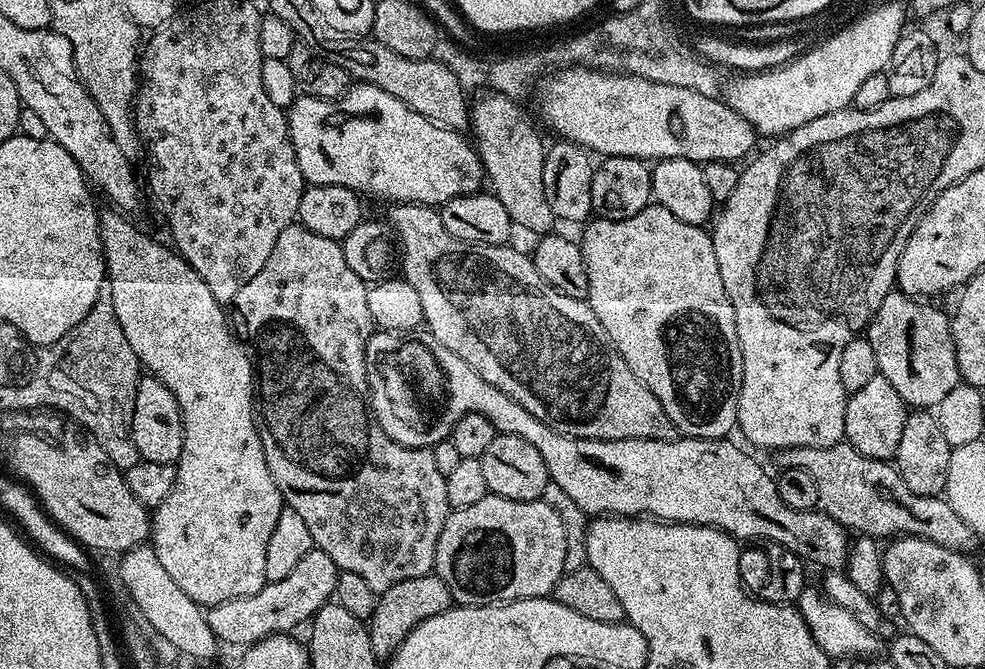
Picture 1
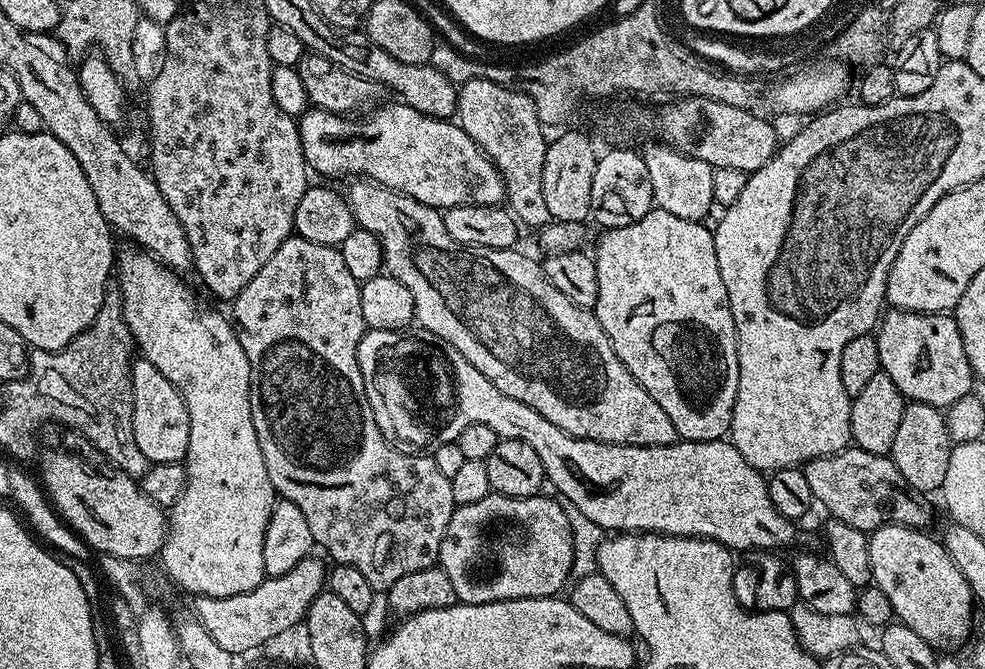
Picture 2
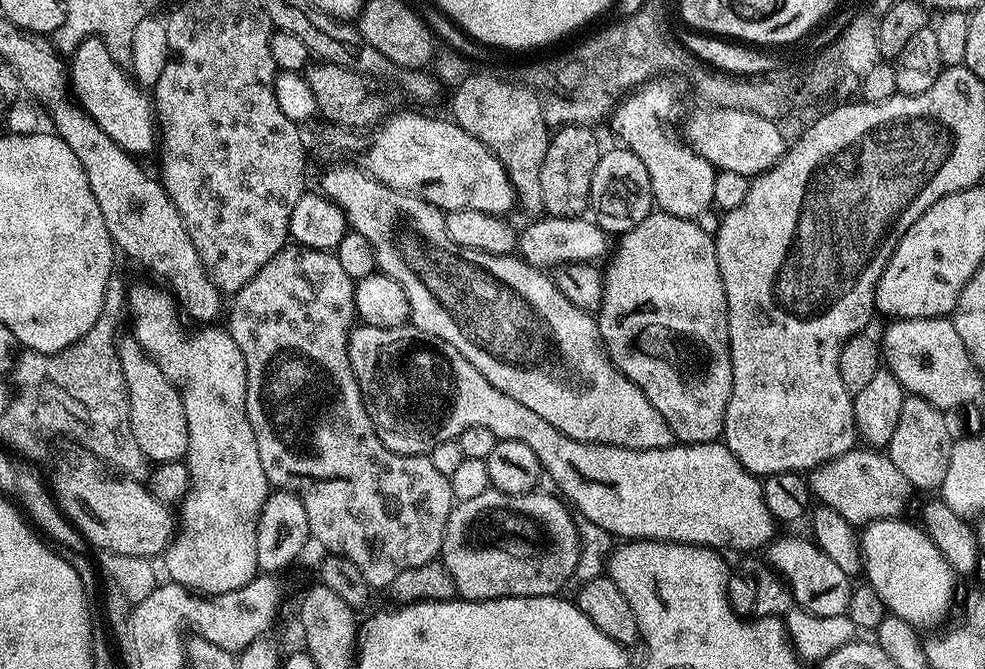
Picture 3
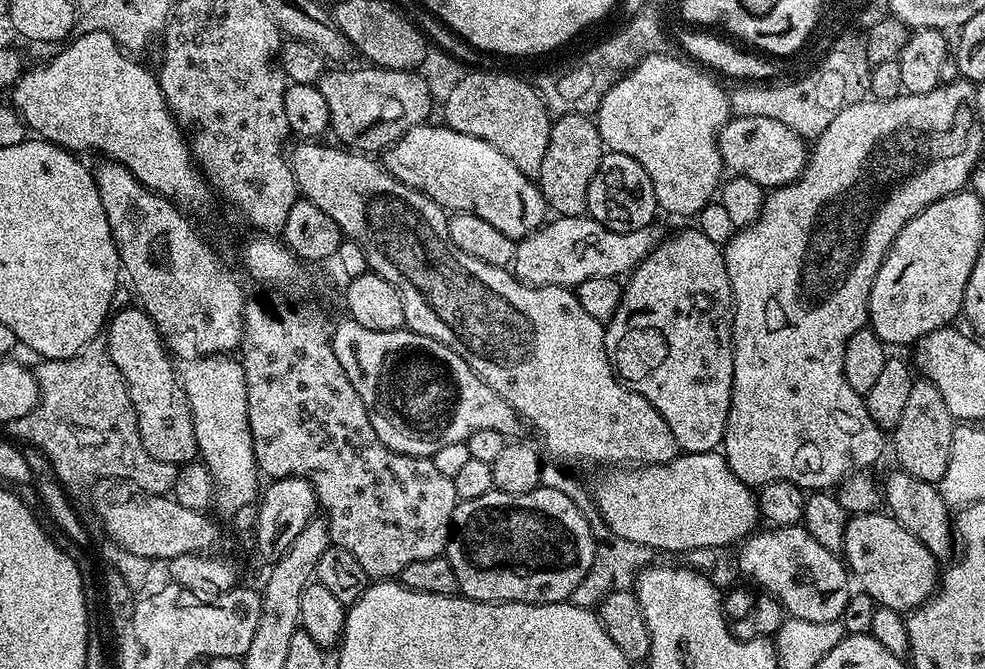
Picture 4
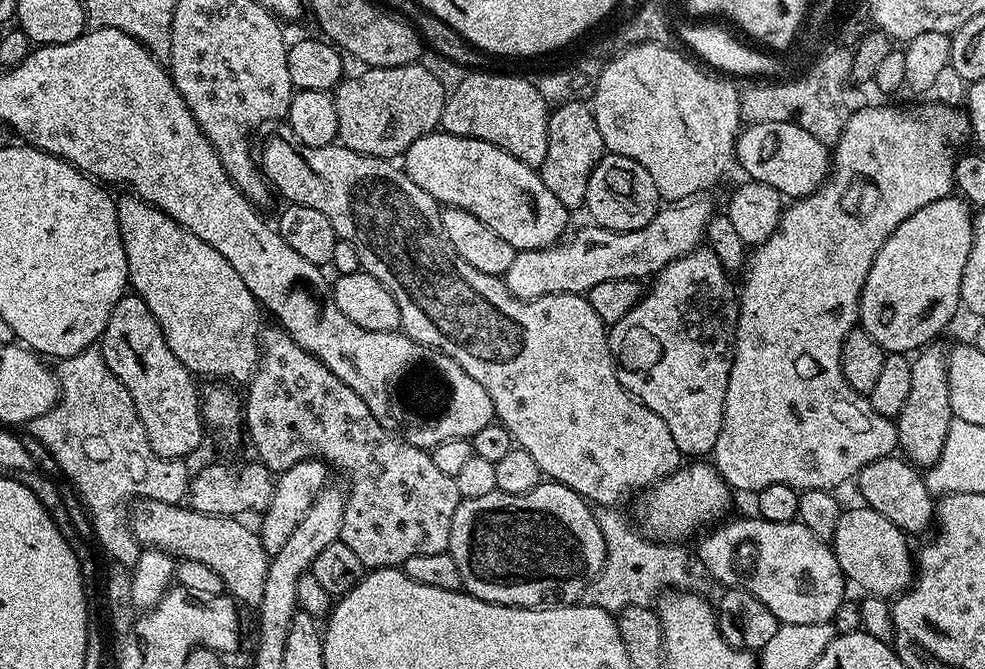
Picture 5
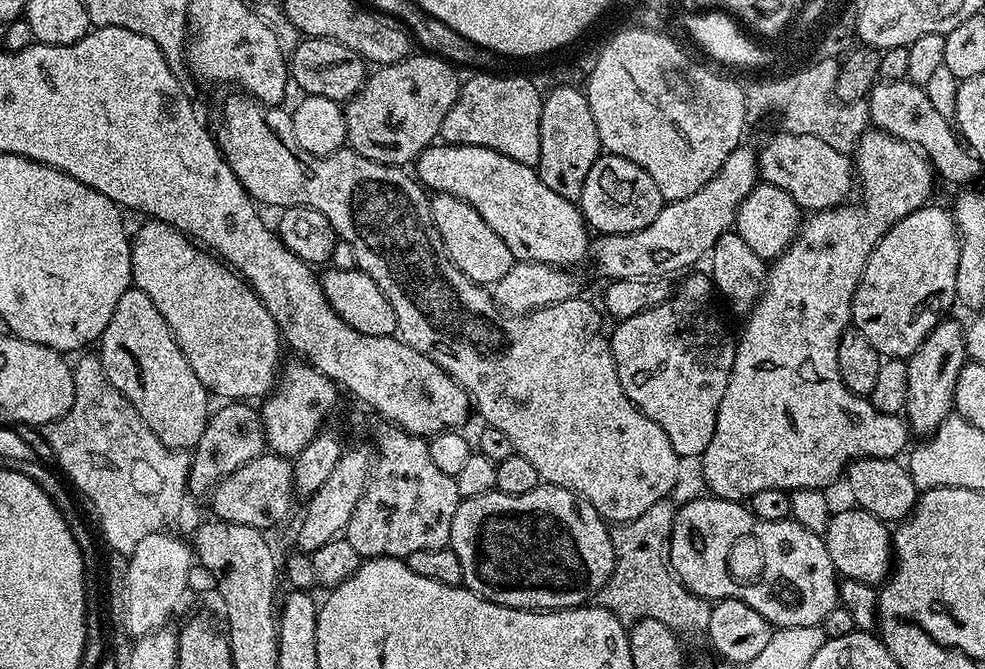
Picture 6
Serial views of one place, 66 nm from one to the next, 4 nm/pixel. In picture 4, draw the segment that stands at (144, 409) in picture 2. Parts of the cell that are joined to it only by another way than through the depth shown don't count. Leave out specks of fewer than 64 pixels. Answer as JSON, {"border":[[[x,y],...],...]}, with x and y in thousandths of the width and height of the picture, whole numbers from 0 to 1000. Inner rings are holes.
{"border":[[[141,457],[121,462],[109,480],[108,519],[116,547],[128,571],[132,601],[140,631],[140,649],[148,679],[160,685],[165,694],[186,697],[200,686],[197,625],[193,619],[193,601],[183,575],[180,552],[175,550],[176,534],[162,505],[158,483]]]}

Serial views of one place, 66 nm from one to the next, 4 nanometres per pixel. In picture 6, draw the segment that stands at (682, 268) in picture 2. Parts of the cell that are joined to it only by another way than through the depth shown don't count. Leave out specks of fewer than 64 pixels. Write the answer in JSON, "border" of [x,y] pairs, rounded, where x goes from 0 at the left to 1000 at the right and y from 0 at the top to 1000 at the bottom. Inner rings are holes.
{"border":[[[711,404],[699,405],[693,414],[693,417],[695,416],[694,426],[691,430],[689,426],[688,435],[679,442],[677,448],[672,450],[668,457],[656,462],[652,469],[644,469],[644,475],[636,475],[628,480],[624,486],[625,492],[619,496],[621,534],[627,553],[627,571],[631,571],[631,583],[640,595],[640,601],[644,601],[644,607],[648,613],[652,613],[652,619],[656,619],[656,625],[668,631],[668,637],[672,637],[672,643],[676,643],[676,655],[680,655],[680,667],[684,667],[684,673],[691,685],[698,685],[698,682],[714,683],[717,667],[721,667],[721,655],[725,655],[725,637],[729,625],[729,607],[733,607],[733,589],[737,589],[737,577],[741,571],[741,553],[745,547],[745,535],[747,534],[747,508],[745,502],[739,498],[739,490],[735,486],[735,478],[731,474],[730,463],[727,462],[729,435],[723,414],[718,405],[707,405]]]}

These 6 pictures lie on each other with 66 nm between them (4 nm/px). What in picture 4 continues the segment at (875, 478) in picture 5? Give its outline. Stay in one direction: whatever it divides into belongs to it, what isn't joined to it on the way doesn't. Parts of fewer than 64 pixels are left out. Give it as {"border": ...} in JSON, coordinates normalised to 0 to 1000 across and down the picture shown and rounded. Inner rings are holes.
{"border":[[[907,703],[898,717],[895,717],[895,753],[901,770],[907,771],[912,782],[920,786],[920,792],[924,792],[924,798],[928,798],[928,804],[932,804],[932,810],[936,810],[936,816],[940,816],[940,822],[944,822],[944,828],[950,833],[951,839],[961,839],[968,830],[969,771],[951,725]]]}

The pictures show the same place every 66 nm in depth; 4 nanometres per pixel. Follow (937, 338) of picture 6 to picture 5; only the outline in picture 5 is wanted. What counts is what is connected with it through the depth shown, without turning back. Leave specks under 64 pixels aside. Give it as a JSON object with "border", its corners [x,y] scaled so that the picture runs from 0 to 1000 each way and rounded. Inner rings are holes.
{"border":[[[942,517],[929,528],[924,553],[924,590],[916,605],[916,613],[910,620],[910,647],[912,649],[912,670],[917,686],[923,694],[930,695],[935,703],[946,698],[956,679],[956,667],[960,664],[960,649],[968,631],[966,608],[964,607],[964,577],[962,575],[962,534],[959,522]]]}

